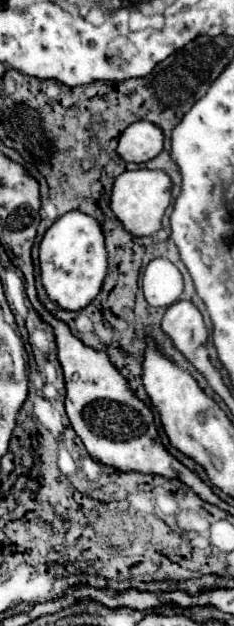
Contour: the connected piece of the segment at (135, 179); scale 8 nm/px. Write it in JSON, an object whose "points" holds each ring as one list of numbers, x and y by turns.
{"points":[[137,169,137,171,125,171,121,173,115,183,113,183,113,193,111,193,111,207,117,219,121,219,123,227,137,235,153,235,161,229,161,219,171,203,171,179,165,171,161,169]]}

